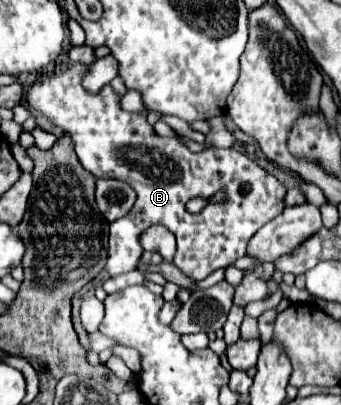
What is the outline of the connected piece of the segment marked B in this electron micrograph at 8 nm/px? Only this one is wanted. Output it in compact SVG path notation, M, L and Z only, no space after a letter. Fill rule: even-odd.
M69 62L67 70L33 82L25 94L25 102L29 108L41 112L51 124L55 124L57 128L61 128L65 134L71 136L75 154L87 172L91 172L95 178L123 180L137 192L137 202L133 204L131 212L127 216L111 222L109 256L107 256L105 272L109 276L121 276L131 270L137 270L139 258L143 254L139 236L153 224L163 224L177 236L177 266L193 280L203 280L213 270L217 270L221 266L231 266L237 258L245 256L251 236L285 208L283 196L285 196L287 188L275 176L267 174L263 168L259 168L251 158L247 158L239 150L213 148L213 150L203 150L203 152L195 154L195 152L187 150L177 138L155 136L155 130L147 122L145 116L131 116L129 112L123 112L123 108L119 108L119 94L111 88L111 84L107 84L107 88L101 88L97 94L87 92L81 84L83 76L87 74L87 68L89 66L83 62ZM221 188L227 190L229 198L235 200L235 204L207 204L203 208L203 212L199 212L199 214L187 212L185 204L191 198L197 198L197 196L211 198Z

